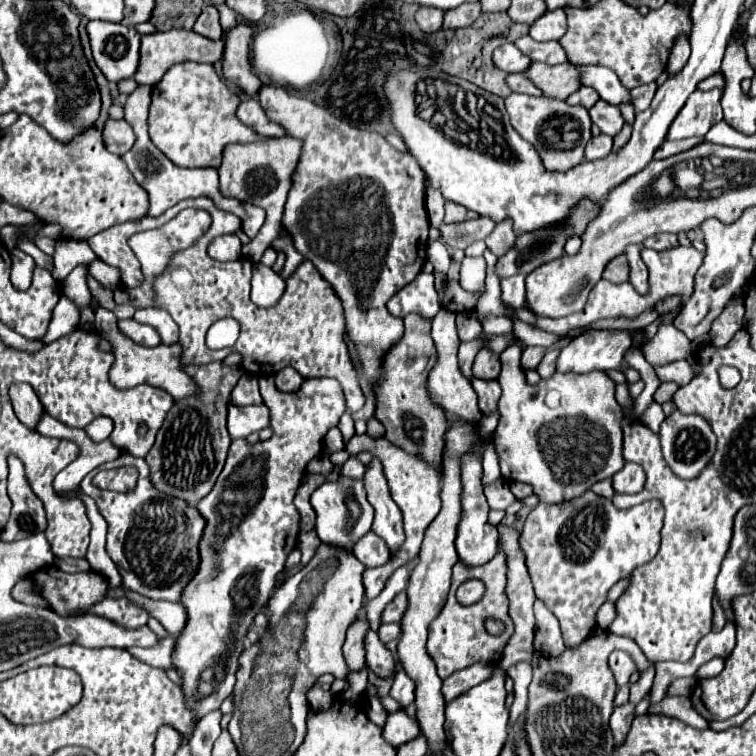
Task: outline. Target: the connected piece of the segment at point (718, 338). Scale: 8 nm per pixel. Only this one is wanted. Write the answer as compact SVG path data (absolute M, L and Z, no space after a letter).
M730 302L712 324L712 332L710 332L712 344L726 346L730 338L742 328L742 322L744 322L744 304Z

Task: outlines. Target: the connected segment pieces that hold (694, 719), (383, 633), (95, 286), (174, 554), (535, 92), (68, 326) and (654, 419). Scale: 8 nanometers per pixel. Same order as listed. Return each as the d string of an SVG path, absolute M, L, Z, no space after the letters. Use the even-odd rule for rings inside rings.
M672 696L664 702L660 702L658 706L652 706L652 714L668 714L672 718L682 720L684 724L688 724L692 728L698 728L698 730L710 728L708 722L692 708L690 698L686 698L686 696Z
M382 624L378 628L378 636L380 636L380 640L384 644L390 642L390 640L394 640L394 638L398 638L398 632L400 632L400 626L398 624Z
M90 274L86 276L86 282L88 282L88 288L90 288L92 296L94 296L104 308L110 308L110 310L116 308L116 304L114 304L114 292L112 292L112 290L108 290L106 286L100 286L100 284L96 282L96 278L90 278Z
M120 454L120 458L116 458L114 462L106 462L102 466L98 466L96 470L92 470L80 484L82 492L92 497L102 516L108 522L108 554L114 560L114 564L120 570L122 576L122 586L130 588L142 596L148 596L152 600L168 600L168 602L180 602L180 592L184 590L184 586L192 580L192 576L198 570L198 542L202 538L202 530L204 530L204 518L196 512L194 506L182 502L182 500L170 500L166 498L162 492L158 492L152 482L150 482L150 468L142 458L130 456L130 454ZM118 466L136 466L140 476L138 476L138 484L136 490L132 492L104 492L92 484L92 478L100 472L100 470L110 470L110 468L118 468Z
M508 74L506 82L512 88L512 92L522 92L522 94L530 94L530 96L540 96L542 94L524 74Z
M62 296L53 309L52 320L41 341L48 344L70 334L72 330L78 328L78 320L80 320L80 316L78 316L76 306L66 296Z
M652 402L652 404L644 410L644 414L642 414L640 420L642 420L652 432L658 432L658 428L660 428L660 424L662 424L662 420L664 420L662 406L660 406L658 402Z

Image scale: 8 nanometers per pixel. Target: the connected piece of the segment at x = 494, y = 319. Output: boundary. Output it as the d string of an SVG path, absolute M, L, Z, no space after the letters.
M486 316L482 322L482 328L486 334L494 334L494 336L504 336L504 334L512 334L514 336L514 324L510 318L502 318L502 316Z

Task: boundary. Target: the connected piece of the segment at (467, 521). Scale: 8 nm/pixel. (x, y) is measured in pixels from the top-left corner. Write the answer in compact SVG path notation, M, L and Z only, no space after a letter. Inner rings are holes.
M462 486L462 516L458 522L456 550L464 564L486 564L498 548L498 530L488 524L484 486Z

